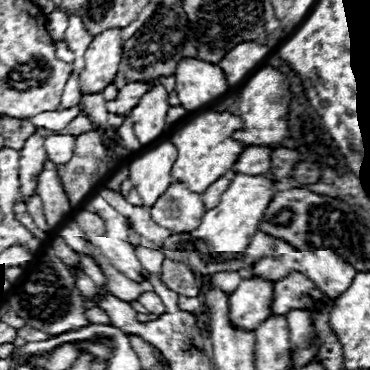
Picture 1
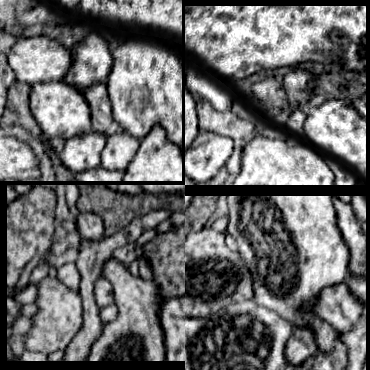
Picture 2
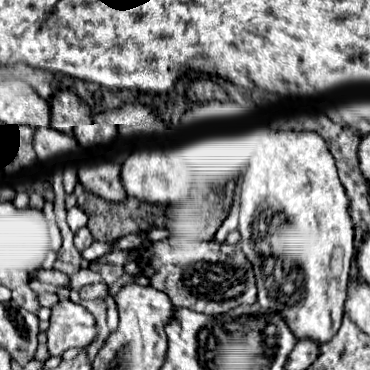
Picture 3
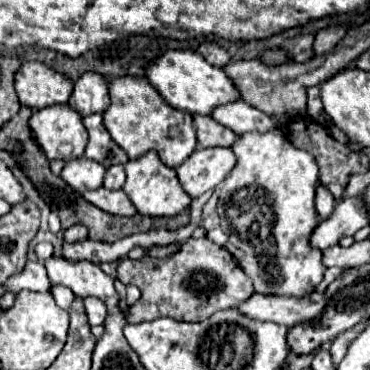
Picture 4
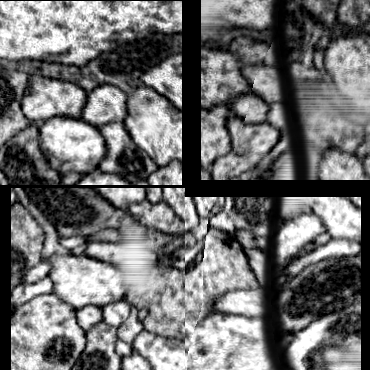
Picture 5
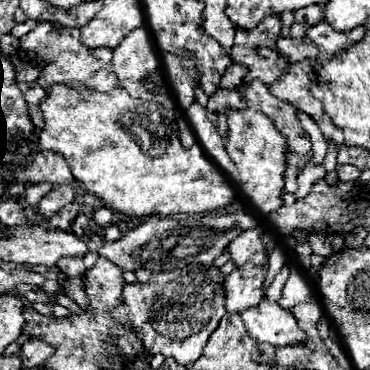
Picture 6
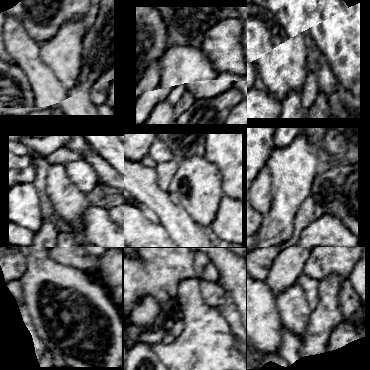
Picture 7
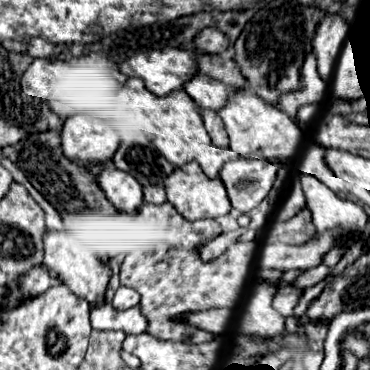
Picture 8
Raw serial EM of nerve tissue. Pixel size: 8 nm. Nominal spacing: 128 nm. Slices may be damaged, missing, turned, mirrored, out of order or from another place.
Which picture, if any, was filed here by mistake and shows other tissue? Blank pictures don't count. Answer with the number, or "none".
6

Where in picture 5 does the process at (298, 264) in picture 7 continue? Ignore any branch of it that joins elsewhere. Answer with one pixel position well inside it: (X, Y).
(344, 172)

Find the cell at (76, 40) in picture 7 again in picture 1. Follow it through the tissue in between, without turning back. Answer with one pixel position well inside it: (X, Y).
(102, 57)

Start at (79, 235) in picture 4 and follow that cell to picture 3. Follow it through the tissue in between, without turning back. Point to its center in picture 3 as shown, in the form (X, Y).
(82, 239)

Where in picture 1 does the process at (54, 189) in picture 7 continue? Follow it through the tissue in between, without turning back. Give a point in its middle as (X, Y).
(55, 208)

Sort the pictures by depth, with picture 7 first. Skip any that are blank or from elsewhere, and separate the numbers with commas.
7, 1, 8, 5, 4, 2, 3

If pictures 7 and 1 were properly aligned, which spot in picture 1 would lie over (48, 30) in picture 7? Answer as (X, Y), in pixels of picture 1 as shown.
(106, 14)

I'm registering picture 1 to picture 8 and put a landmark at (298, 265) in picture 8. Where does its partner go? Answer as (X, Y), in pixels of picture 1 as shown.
(142, 297)

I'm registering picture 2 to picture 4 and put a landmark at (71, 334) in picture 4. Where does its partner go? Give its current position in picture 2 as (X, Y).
(82, 317)

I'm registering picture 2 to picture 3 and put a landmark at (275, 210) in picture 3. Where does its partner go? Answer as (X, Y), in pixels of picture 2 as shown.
(269, 221)

